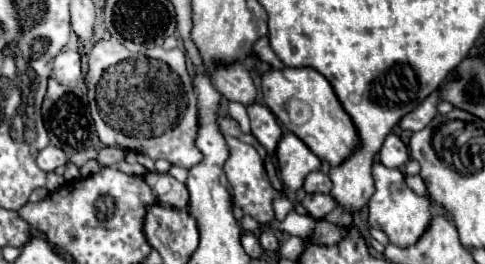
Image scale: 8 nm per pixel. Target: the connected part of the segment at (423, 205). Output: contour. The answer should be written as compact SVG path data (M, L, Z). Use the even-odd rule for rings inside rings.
M374 162L372 176L376 184L376 192L370 198L370 216L368 222L374 228L382 228L392 244L400 248L408 248L420 240L420 234L428 230L428 222L432 222L432 202L428 196L420 196L410 190L404 182L404 176L396 168L386 168L382 162Z

